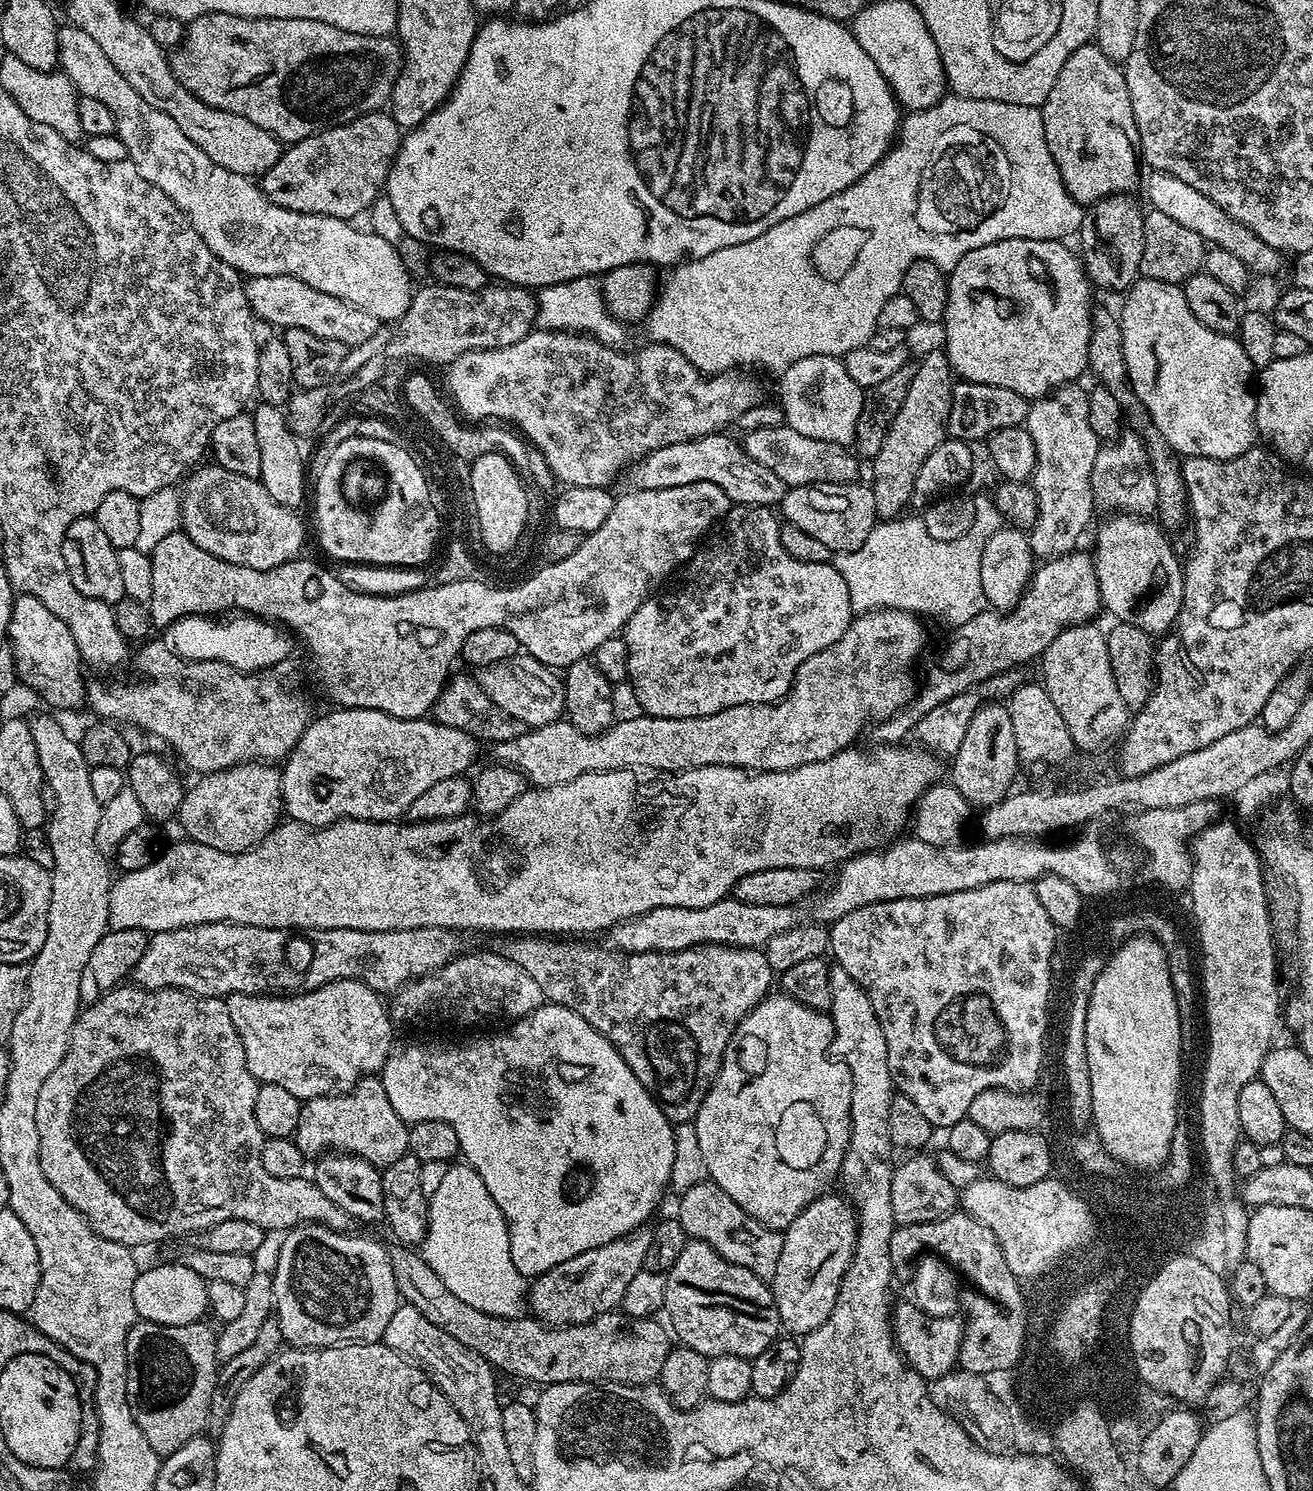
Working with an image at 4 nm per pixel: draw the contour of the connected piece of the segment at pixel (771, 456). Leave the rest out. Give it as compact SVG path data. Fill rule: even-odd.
M787 426L754 430L743 439L742 446L746 454L750 454L754 462L762 462L762 466L774 470L774 474L778 474L786 486L797 488L807 484L851 484L857 479L857 453L843 444L806 438L806 434L798 434L798 430Z

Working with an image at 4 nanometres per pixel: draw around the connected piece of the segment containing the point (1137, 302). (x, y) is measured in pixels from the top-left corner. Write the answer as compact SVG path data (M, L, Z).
M1140 278L1124 297L1124 309L1119 309L1118 315L1128 382L1173 452L1184 458L1201 456L1211 460L1229 460L1249 452L1258 440L1254 380L1252 384L1254 369L1239 339L1204 326L1191 313L1179 284Z

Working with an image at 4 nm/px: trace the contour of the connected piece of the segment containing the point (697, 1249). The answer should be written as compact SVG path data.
M688 1240L682 1254L678 1254L678 1262L668 1269L663 1311L668 1312L667 1323L675 1339L709 1358L734 1354L751 1360L782 1332L778 1306L774 1306L766 1281L750 1274L746 1266L726 1262L718 1250L701 1240Z

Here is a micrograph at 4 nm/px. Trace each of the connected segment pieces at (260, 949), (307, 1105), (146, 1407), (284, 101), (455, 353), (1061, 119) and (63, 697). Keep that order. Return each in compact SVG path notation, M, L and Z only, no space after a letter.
M210 922L195 924L178 930L166 930L155 933L146 946L146 954L138 962L134 980L142 988L180 988L183 992L193 992L196 996L218 996L227 998L234 994L250 994L262 996L280 990L288 990L291 984L300 990L321 988L335 980L360 980L366 986L381 994L395 994L405 984L418 980L422 976L434 972L449 964L461 955L460 940L451 928L407 928L406 930L386 930L371 932L370 930L350 930L349 928L309 928L308 944L312 953L308 956L308 968L300 973L288 972L288 964L284 961L284 947L288 940L283 931L266 926L246 926L245 924L227 924L226 922Z
M365 1078L351 1092L323 1096L301 1103L295 1141L306 1158L319 1158L330 1152L351 1152L383 1170L408 1152L409 1125L394 1114L384 1084L378 1078Z
M137 1319L136 1325L130 1330L126 1338L126 1390L130 1398L130 1410L138 1422L142 1434L146 1434L146 1442L154 1446L154 1450L162 1458L174 1454L178 1446L186 1446L190 1438L201 1435L208 1427L208 1411L210 1410L210 1398L214 1394L214 1386L218 1375L218 1361L216 1359L216 1332L207 1328L207 1323L197 1322L186 1326L166 1326L165 1324L155 1324L149 1320Z
M206 14L187 25L180 47L171 53L172 73L194 98L250 118L285 145L297 144L302 138L334 124L354 122L359 116L381 111L389 103L391 91L404 64L400 42L391 35L364 36L314 18L246 18L228 14Z
M428 282L425 288L417 287L406 314L398 321L400 333L389 339L383 359L404 360L409 356L412 360L447 366L467 352L522 342L537 327L536 296L526 288L492 287L462 290L435 282Z
M1089 42L1078 46L1078 50L1074 50L1074 54L1070 54L1070 58L1066 58L1066 66L1062 66L1062 74L1058 74L1050 94L1046 94L1046 102L1040 108L1040 113L1042 114L1042 126L1046 130L1046 144L1050 146L1050 154L1054 154L1054 162L1058 166L1058 172L1062 174L1062 182L1066 186L1070 198L1074 198L1081 206L1091 206L1096 201L1106 199L1108 196L1132 194L1135 188L1137 191L1142 180L1142 172L1140 176L1140 168L1142 169L1140 135L1138 134L1138 126L1134 122L1134 110L1130 106L1130 94L1126 90L1124 70L1121 65L1116 64L1110 58L1106 58L1106 54L1096 43Z
M20 594L13 599L6 640L14 654L16 675L23 687L25 684L30 691L37 692L52 708L76 708L85 703L85 669L74 634L70 634L66 622L42 606L38 598Z

